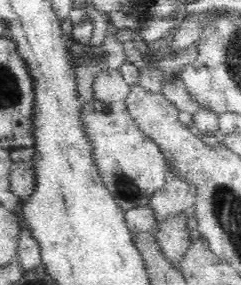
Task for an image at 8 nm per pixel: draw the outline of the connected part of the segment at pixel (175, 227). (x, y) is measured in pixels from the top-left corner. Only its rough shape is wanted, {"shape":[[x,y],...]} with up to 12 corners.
{"shape":[[191,212],[167,216],[154,234],[173,266],[192,242]]}

